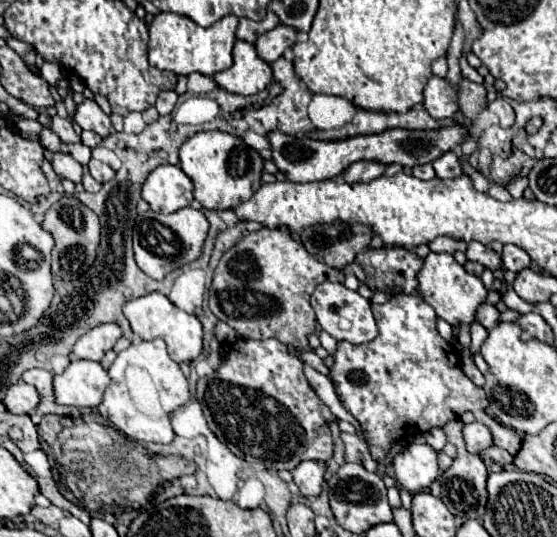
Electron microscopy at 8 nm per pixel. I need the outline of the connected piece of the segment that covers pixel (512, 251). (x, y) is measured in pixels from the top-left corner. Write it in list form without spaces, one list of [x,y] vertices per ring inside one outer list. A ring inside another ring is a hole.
[[[506,244],[502,250],[502,262],[506,270],[520,272],[520,268],[530,266],[530,256],[522,248],[516,248],[514,244]]]

